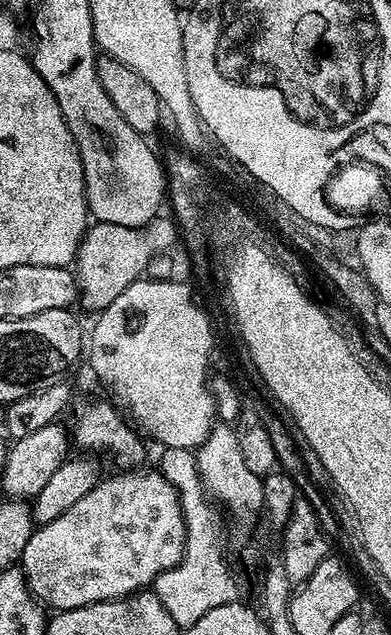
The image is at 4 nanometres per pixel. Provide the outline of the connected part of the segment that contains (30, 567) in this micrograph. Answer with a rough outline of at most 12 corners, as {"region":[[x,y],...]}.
{"region":[[160,470],[106,475],[34,527],[19,567],[69,612],[148,589],[185,553]]}

